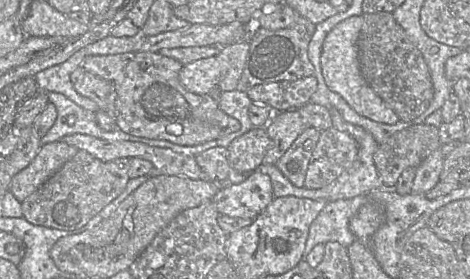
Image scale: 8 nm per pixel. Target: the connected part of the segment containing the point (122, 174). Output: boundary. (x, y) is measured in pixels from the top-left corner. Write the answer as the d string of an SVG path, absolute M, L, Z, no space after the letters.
M79 150L41 187L21 202L23 217L34 225L59 230L83 227L105 206L117 198L129 181L130 159L127 157L102 161Z

